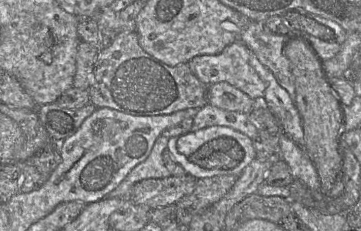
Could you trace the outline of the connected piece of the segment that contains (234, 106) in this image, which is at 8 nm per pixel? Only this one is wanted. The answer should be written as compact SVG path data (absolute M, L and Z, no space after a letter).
M228 82L209 86L209 103L217 108L249 114L258 102Z

